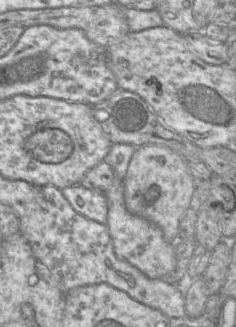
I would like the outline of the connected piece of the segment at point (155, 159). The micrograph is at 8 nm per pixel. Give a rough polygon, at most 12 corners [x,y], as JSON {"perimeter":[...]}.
{"perimeter":[[140,146],[123,186],[127,210],[178,240],[196,190],[186,160]]}

